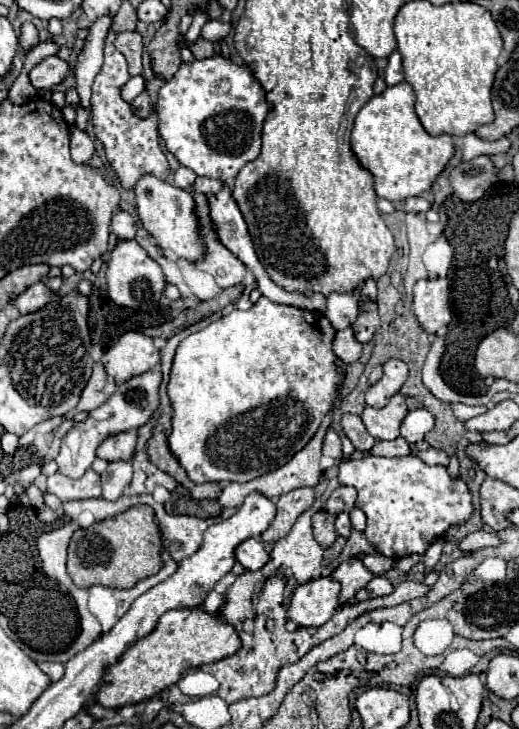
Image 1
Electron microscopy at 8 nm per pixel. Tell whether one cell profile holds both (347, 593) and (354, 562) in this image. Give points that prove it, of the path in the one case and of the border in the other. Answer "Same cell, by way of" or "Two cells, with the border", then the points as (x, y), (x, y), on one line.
Same cell, by way of (346, 578)

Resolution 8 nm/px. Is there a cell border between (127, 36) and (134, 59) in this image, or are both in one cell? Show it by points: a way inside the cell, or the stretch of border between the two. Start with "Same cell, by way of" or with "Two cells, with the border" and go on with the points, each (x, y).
Same cell, by way of (138, 53)

